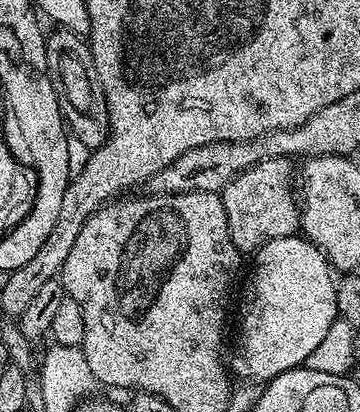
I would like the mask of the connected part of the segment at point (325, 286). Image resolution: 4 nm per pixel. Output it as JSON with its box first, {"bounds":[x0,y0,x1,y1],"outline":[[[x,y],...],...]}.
{"bounds":[228,234,339,382],"outline":[[[301,234],[272,238],[253,253],[252,260],[254,269],[250,272],[250,284],[254,287],[254,297],[246,304],[246,313],[242,316],[242,333],[238,336],[238,349],[234,357],[228,360],[228,368],[235,377],[247,376],[250,380],[269,382],[288,370],[303,367],[308,354],[320,346],[332,322],[339,319],[336,276],[323,252]]]}

